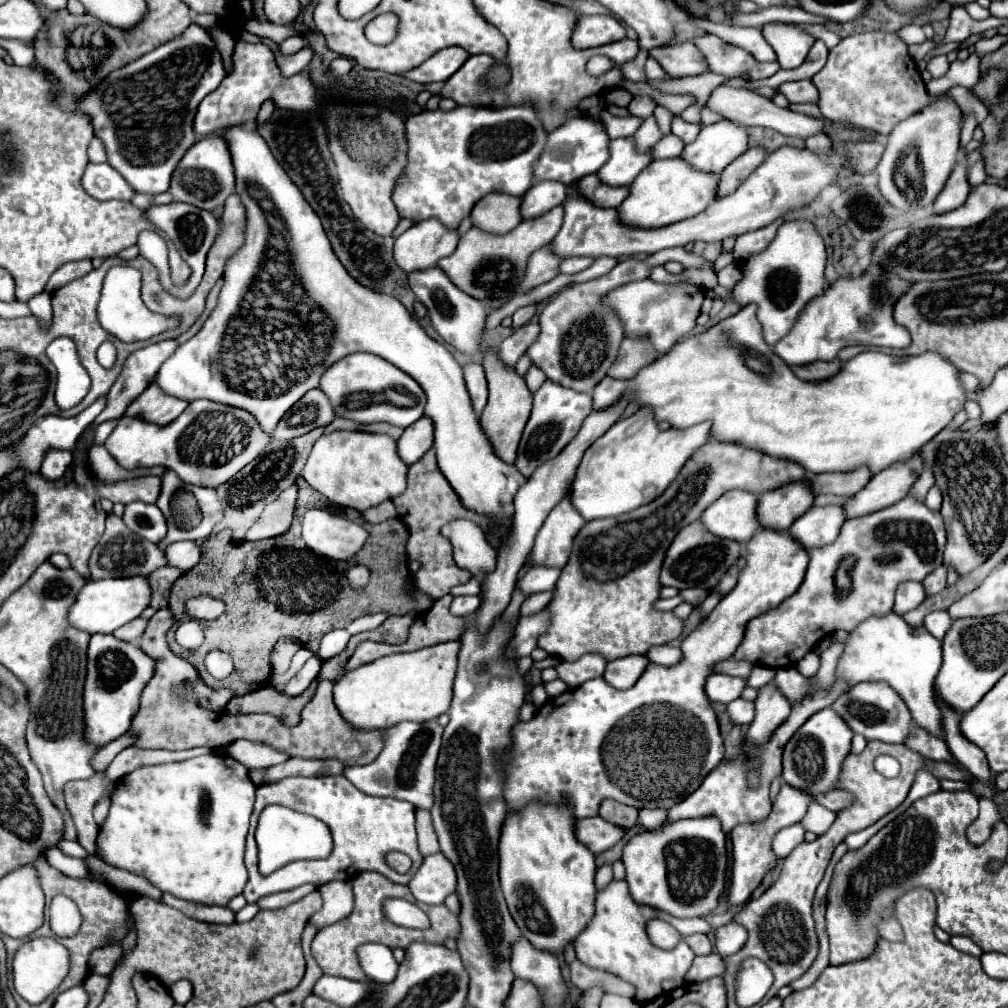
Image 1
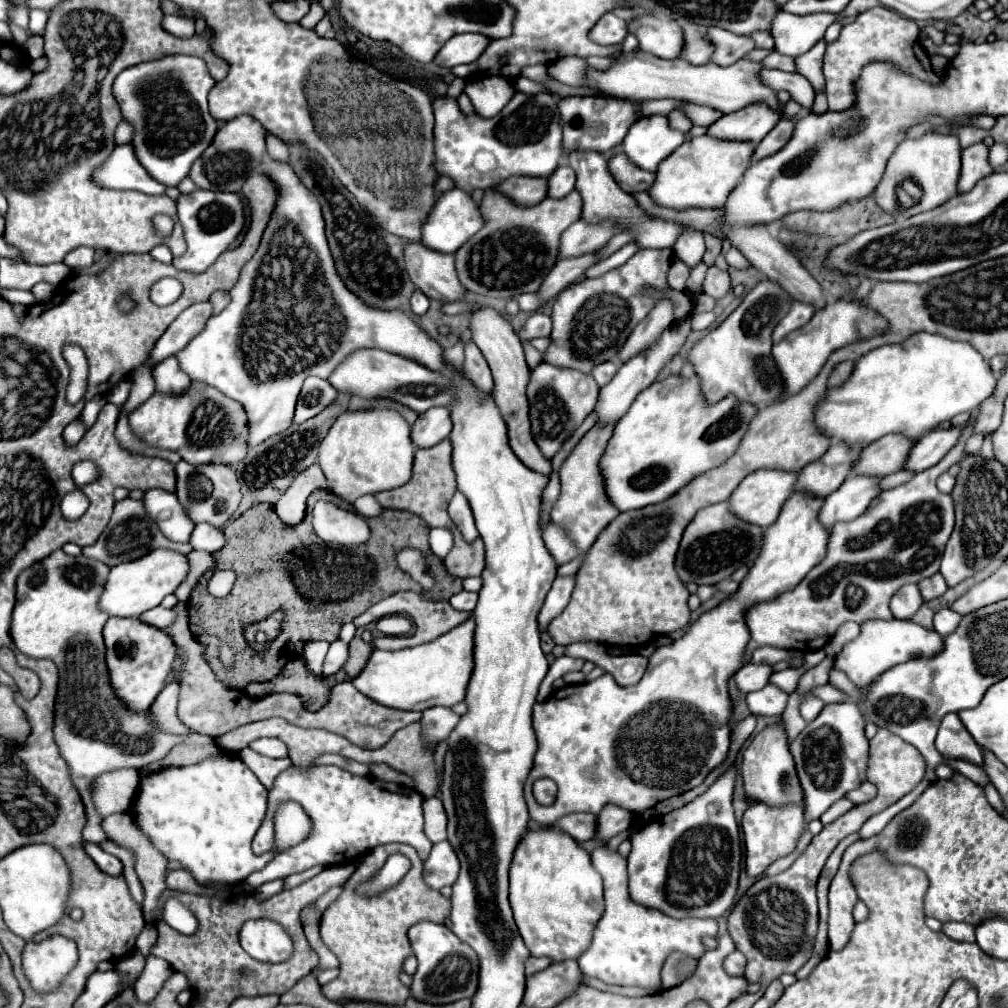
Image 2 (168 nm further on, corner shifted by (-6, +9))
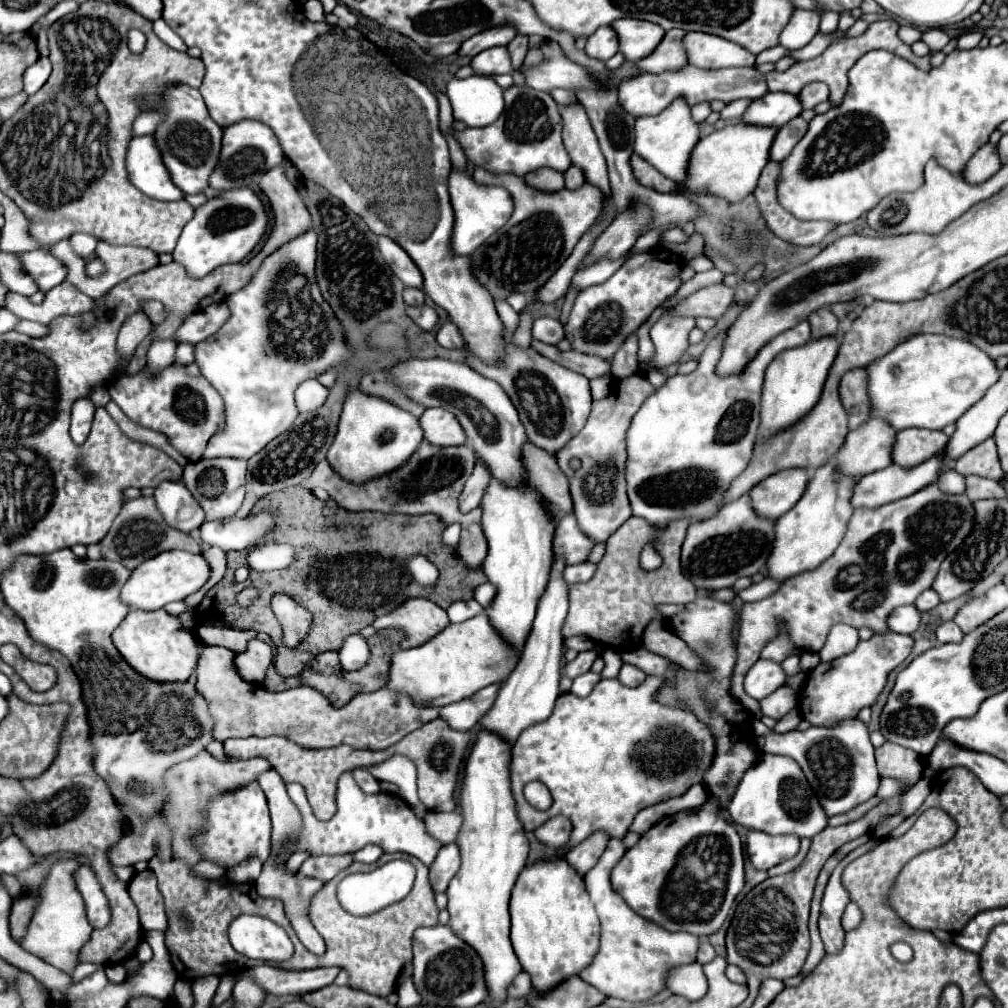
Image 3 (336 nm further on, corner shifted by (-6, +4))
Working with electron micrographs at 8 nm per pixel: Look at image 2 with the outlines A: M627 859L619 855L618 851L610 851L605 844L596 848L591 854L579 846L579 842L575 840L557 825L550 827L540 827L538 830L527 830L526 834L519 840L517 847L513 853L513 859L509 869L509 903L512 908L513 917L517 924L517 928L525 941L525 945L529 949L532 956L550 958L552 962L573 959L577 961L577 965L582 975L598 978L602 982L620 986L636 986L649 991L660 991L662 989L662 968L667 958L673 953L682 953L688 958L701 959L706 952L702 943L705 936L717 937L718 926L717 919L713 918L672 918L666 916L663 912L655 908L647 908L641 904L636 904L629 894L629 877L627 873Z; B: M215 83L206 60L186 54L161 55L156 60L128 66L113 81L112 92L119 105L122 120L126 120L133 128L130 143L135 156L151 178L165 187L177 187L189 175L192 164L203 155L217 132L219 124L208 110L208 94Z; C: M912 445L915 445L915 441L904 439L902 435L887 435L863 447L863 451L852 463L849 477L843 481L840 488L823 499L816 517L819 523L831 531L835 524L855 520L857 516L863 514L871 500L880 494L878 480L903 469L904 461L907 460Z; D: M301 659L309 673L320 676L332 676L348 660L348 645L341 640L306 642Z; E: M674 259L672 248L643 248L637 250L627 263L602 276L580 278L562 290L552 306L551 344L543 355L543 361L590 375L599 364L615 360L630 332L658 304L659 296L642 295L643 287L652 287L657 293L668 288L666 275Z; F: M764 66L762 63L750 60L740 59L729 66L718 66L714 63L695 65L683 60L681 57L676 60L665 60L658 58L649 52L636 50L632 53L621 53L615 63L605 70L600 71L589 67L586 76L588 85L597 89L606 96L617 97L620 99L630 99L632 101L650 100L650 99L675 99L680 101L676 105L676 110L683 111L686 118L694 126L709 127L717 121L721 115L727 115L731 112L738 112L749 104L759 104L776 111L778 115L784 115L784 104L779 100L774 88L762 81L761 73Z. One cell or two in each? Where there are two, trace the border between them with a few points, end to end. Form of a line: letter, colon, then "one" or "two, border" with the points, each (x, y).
A: two, border (591, 854), (591, 864), (601, 878), (603, 910), (594, 926), (589, 943), (577, 960)
B: one
C: two, border (850, 475), (865, 475), (878, 479)
D: two, border (330, 643), (319, 669), (320, 674)
E: one
F: two, border (680, 102), (697, 103), (713, 107), (722, 114)

